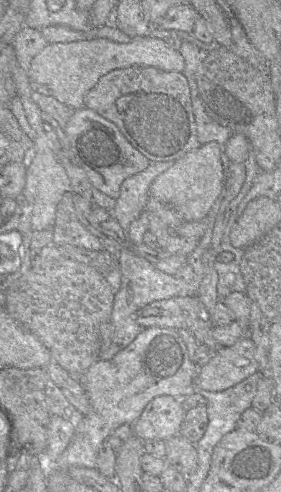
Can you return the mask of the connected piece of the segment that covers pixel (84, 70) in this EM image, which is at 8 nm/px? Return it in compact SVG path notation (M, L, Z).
M152 36L133 38L128 43L92 39L48 44L32 59L27 74L32 83L46 86L54 98L76 110L84 106L86 93L102 76L112 70L131 66L154 67L165 72L183 72L184 58L179 51L169 47L165 40Z

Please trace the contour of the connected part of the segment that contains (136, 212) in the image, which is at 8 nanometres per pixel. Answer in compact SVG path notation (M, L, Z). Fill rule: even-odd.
M175 161L150 162L145 170L122 182L119 197L109 214L110 218L115 219L125 232L130 223L138 219L144 210L153 180L174 163Z

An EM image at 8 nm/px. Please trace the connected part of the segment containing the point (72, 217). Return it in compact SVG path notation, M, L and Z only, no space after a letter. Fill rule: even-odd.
M67 191L59 201L52 226L52 244L61 246L70 244L88 250L101 250L101 241L89 232L76 216L73 195Z

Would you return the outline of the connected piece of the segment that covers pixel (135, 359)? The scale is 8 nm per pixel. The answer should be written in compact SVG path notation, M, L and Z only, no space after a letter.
M157 326L144 328L127 347L119 351L112 359L98 359L85 371L80 380L90 401L90 412L83 416L82 421L75 428L74 437L60 458L49 466L49 473L67 473L72 467L95 469L98 451L102 443L120 425L133 425L152 399L161 395L183 399L195 392L194 386L198 368L189 358L186 344L176 329Z

